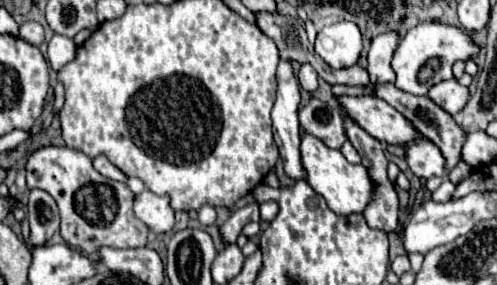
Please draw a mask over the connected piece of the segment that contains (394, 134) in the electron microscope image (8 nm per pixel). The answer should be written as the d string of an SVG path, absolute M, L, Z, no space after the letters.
M337 97L337 101L347 107L347 115L351 115L351 119L381 143L407 145L423 137L397 109L379 97Z

